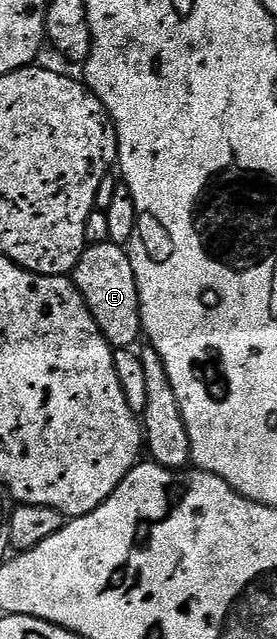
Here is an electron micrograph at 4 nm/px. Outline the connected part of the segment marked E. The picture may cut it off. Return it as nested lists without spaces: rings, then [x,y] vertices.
[[[111,241],[88,245],[75,266],[73,281],[108,344],[113,348],[134,347],[134,342],[141,338],[143,318],[139,314],[139,293],[130,253]]]

